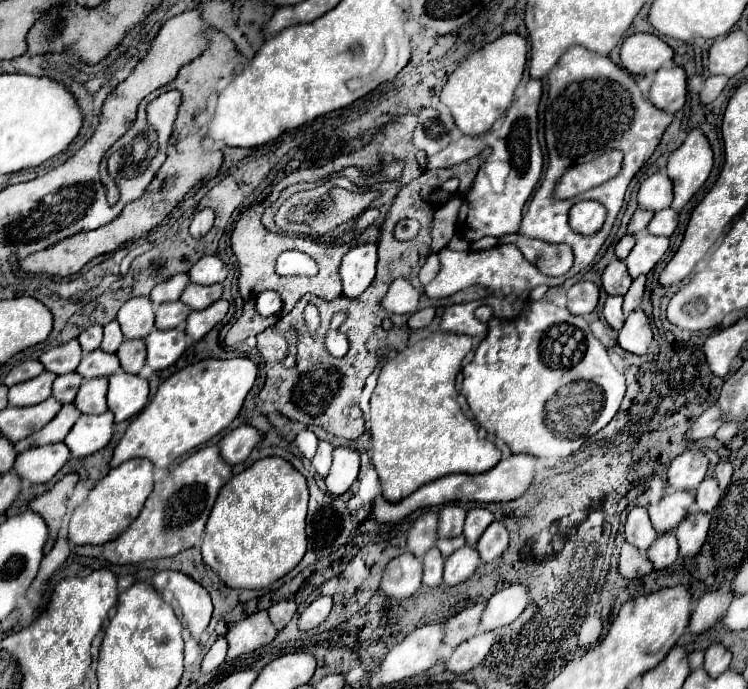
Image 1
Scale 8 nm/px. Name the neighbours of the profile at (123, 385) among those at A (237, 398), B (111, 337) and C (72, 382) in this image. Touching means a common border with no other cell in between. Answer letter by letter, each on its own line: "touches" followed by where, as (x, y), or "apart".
A: touches (141, 409)
B: apart
C: apart

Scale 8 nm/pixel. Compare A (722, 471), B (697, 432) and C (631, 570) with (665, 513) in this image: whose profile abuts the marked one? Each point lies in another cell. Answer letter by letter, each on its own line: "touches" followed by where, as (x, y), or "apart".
A: apart
B: apart
C: apart

